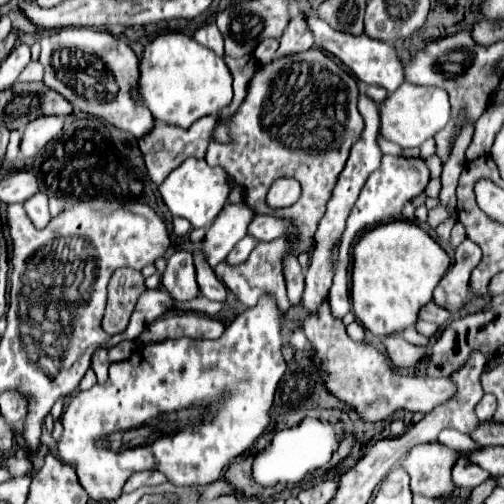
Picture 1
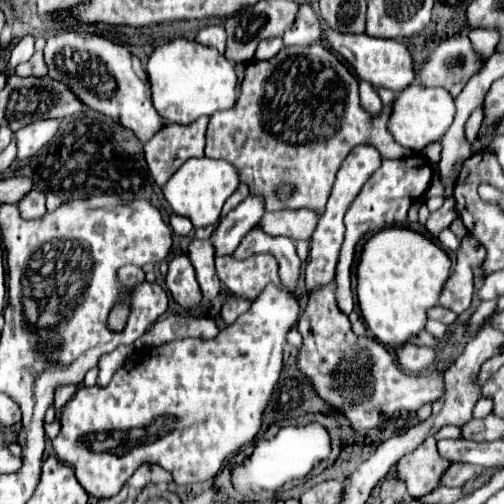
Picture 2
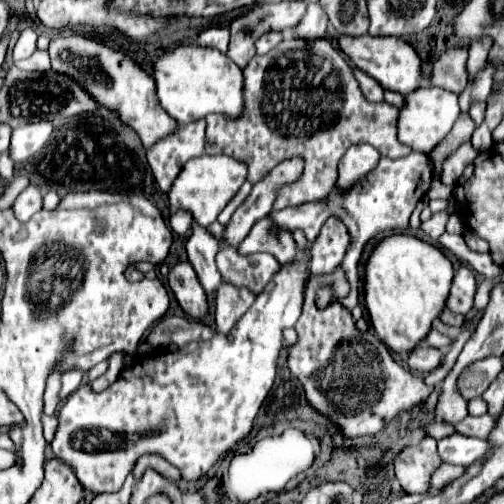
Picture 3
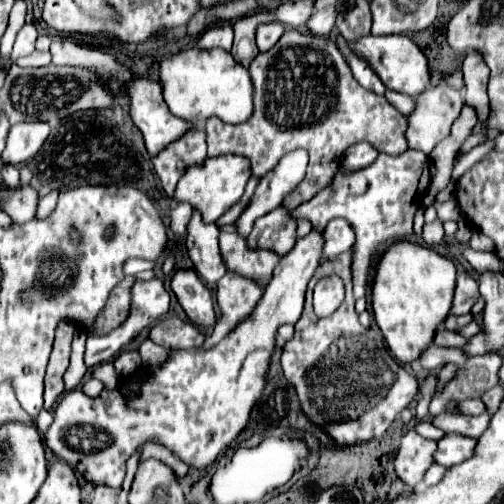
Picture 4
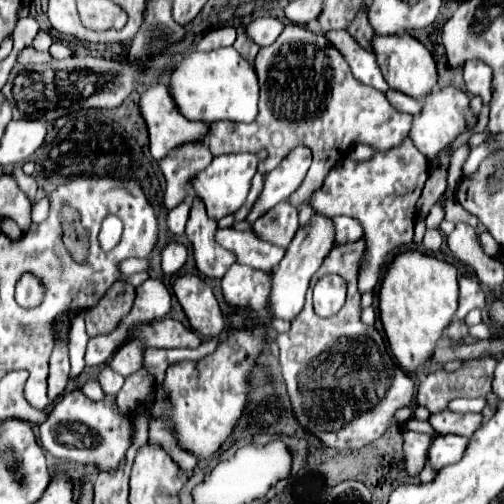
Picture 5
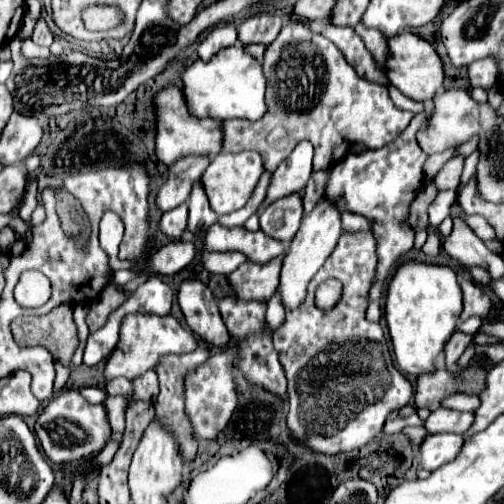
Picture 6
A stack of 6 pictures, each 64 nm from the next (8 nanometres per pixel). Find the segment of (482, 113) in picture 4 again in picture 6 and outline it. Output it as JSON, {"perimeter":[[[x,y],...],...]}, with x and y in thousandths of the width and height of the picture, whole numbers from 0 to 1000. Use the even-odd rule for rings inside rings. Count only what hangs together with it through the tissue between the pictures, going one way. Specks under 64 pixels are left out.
{"perimeter":[[[976,115],[976,131],[964,127],[968,119],[948,119],[948,123],[937,123],[929,131],[929,155],[933,155],[933,167],[944,175],[944,171],[956,171],[964,179],[972,179],[984,163],[988,163],[988,127],[984,119]]]}

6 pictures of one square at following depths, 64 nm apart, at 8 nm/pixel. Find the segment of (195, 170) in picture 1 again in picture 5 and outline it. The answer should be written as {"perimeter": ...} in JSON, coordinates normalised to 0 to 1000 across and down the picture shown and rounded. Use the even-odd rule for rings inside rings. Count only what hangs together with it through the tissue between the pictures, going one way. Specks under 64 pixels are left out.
{"perimeter":[[[488,302],[488,306],[440,306],[440,310],[429,310],[421,317],[421,325],[381,357],[389,385],[409,405],[413,429],[433,437],[448,425],[468,421],[488,401],[488,389],[492,389],[496,369],[500,369],[500,353],[504,353],[508,333],[512,333],[512,321],[516,321],[512,310],[496,306],[496,302]]]}

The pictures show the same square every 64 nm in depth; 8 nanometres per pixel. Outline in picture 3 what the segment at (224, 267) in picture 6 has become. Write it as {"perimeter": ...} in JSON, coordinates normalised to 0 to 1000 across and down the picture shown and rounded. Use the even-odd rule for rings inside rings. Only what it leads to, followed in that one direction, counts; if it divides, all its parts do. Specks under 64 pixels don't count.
{"perimeter":[[[385,440],[381,468],[369,480],[369,500],[373,500],[373,516],[377,516],[381,532],[389,536],[393,556],[405,567],[405,575],[413,583],[425,579],[440,560],[440,548],[437,548],[429,516],[425,516],[429,500],[433,500],[433,476],[417,464],[413,452]]]}

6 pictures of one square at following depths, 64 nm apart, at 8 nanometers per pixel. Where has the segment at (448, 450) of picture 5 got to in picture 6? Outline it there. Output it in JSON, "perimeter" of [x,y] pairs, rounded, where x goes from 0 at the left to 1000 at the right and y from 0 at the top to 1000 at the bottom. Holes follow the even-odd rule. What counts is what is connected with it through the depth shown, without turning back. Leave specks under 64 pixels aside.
{"perimeter":[[[849,861],[833,881],[833,909],[841,933],[865,933],[877,921],[901,913],[917,889],[917,865],[909,861]]]}

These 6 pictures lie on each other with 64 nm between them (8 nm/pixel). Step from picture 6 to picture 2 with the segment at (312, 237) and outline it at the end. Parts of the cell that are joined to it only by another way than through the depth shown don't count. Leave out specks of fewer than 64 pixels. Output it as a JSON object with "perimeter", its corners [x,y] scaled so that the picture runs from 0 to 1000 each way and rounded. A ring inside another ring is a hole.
{"perimeter":[[[532,563],[520,583],[508,591],[508,599],[500,599],[496,615],[484,619],[480,627],[472,627],[472,635],[452,647],[452,651],[440,651],[433,659],[429,671],[421,675],[389,675],[389,671],[373,671],[373,675],[349,675],[349,679],[333,679],[325,687],[313,687],[313,690],[290,690],[290,694],[274,694],[266,698],[242,730],[234,730],[234,738],[226,742],[222,758],[210,766],[210,770],[194,770],[194,766],[163,766],[155,770],[155,778],[143,786],[143,794],[123,810],[123,821],[119,821],[119,861],[103,873],[103,885],[107,885],[107,897],[111,905],[147,929],[151,937],[151,948],[155,956],[163,960],[163,968],[187,984],[187,988],[214,988],[214,984],[230,984],[238,976],[238,968],[254,956],[254,948],[262,944],[262,937],[282,921],[282,917],[310,917],[317,921],[321,929],[337,933],[345,940],[345,956],[349,960],[385,960],[385,956],[405,956],[405,952],[417,952],[425,948],[437,933],[440,933],[440,917],[448,905],[456,905],[460,897],[468,897],[472,889],[496,881],[512,853],[516,853],[516,837],[520,837],[520,821],[524,821],[524,810],[540,786],[540,774],[552,758],[552,746],[556,746],[556,734],[560,734],[560,687],[563,687],[563,675],[567,675],[567,663],[571,655],[579,651],[579,643],[591,635],[595,627],[595,603],[591,603],[591,591],[587,583],[579,583],[563,563],[548,567],[548,563]]]}

